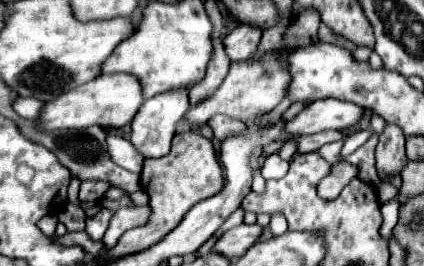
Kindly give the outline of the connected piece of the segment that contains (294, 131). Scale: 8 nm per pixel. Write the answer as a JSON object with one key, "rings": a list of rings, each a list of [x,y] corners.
{"rings":[[[323,99],[311,103],[301,113],[297,113],[291,121],[285,123],[285,131],[291,137],[297,135],[313,135],[325,129],[355,129],[363,119],[363,107],[339,99]]]}

